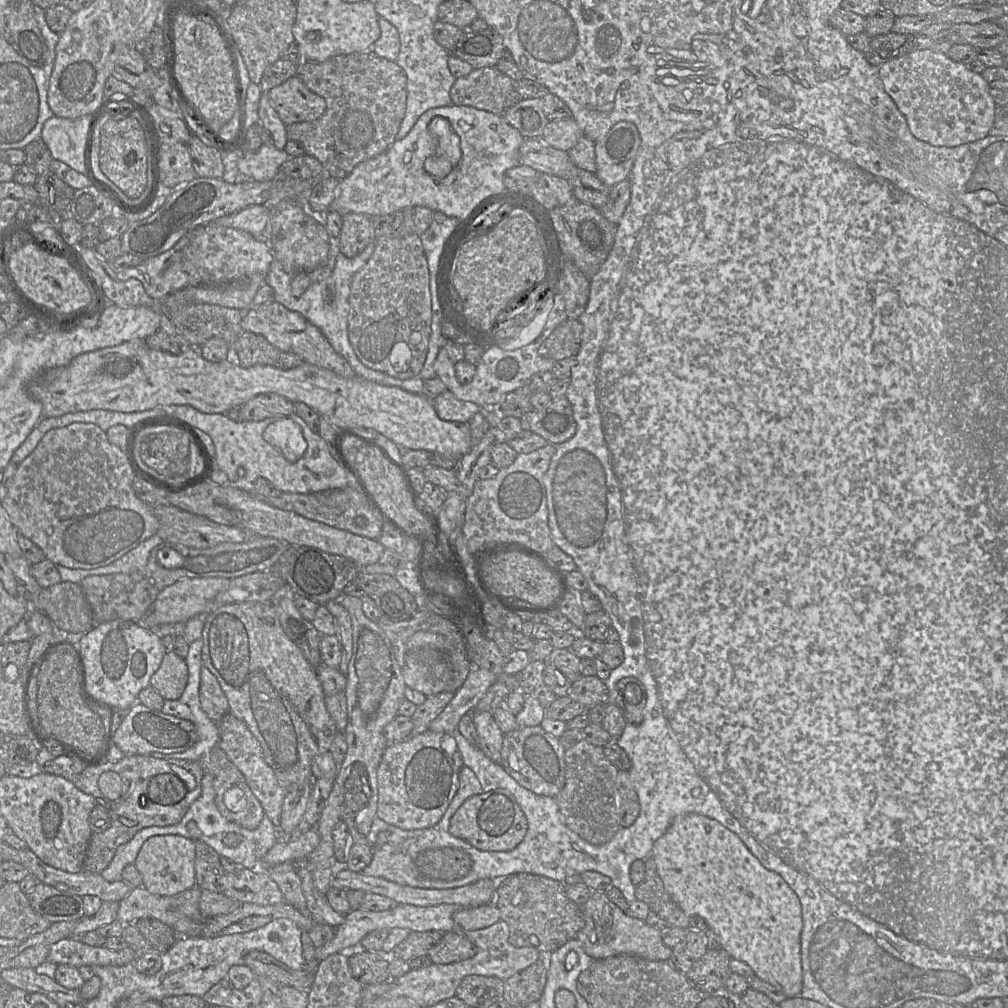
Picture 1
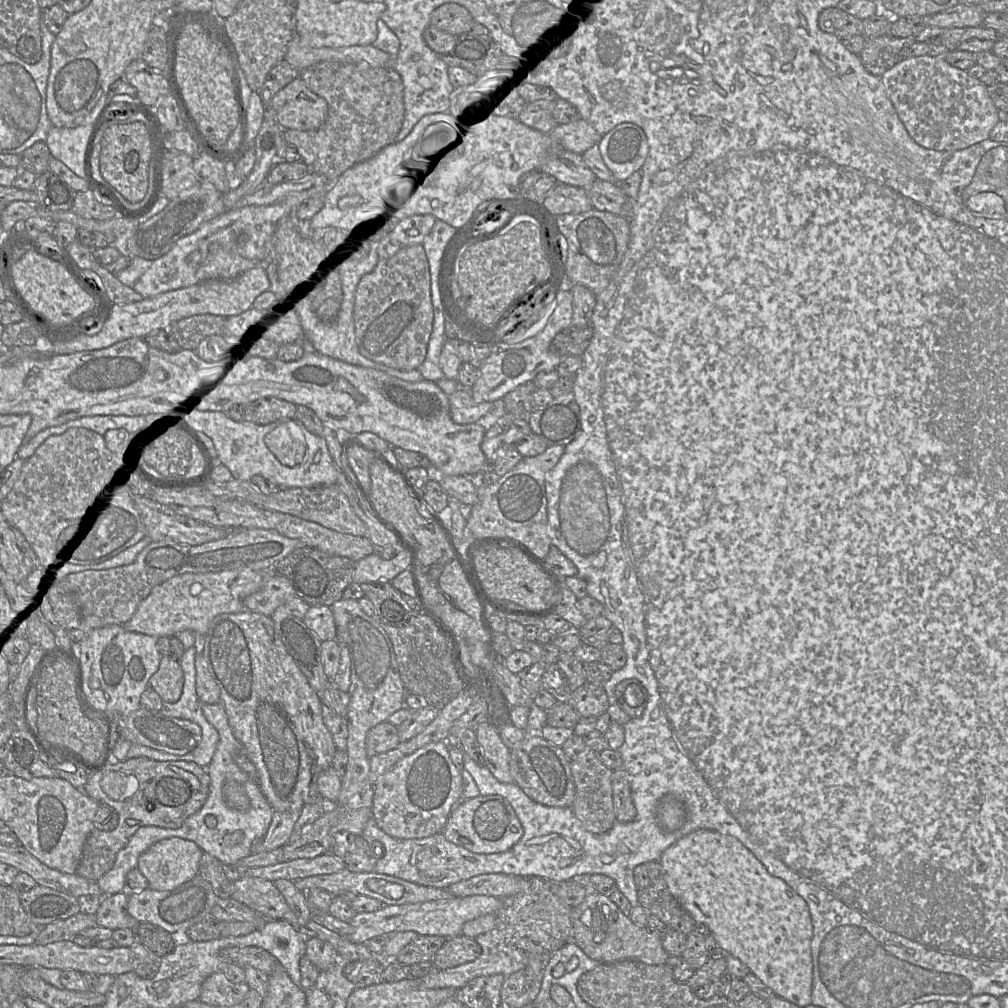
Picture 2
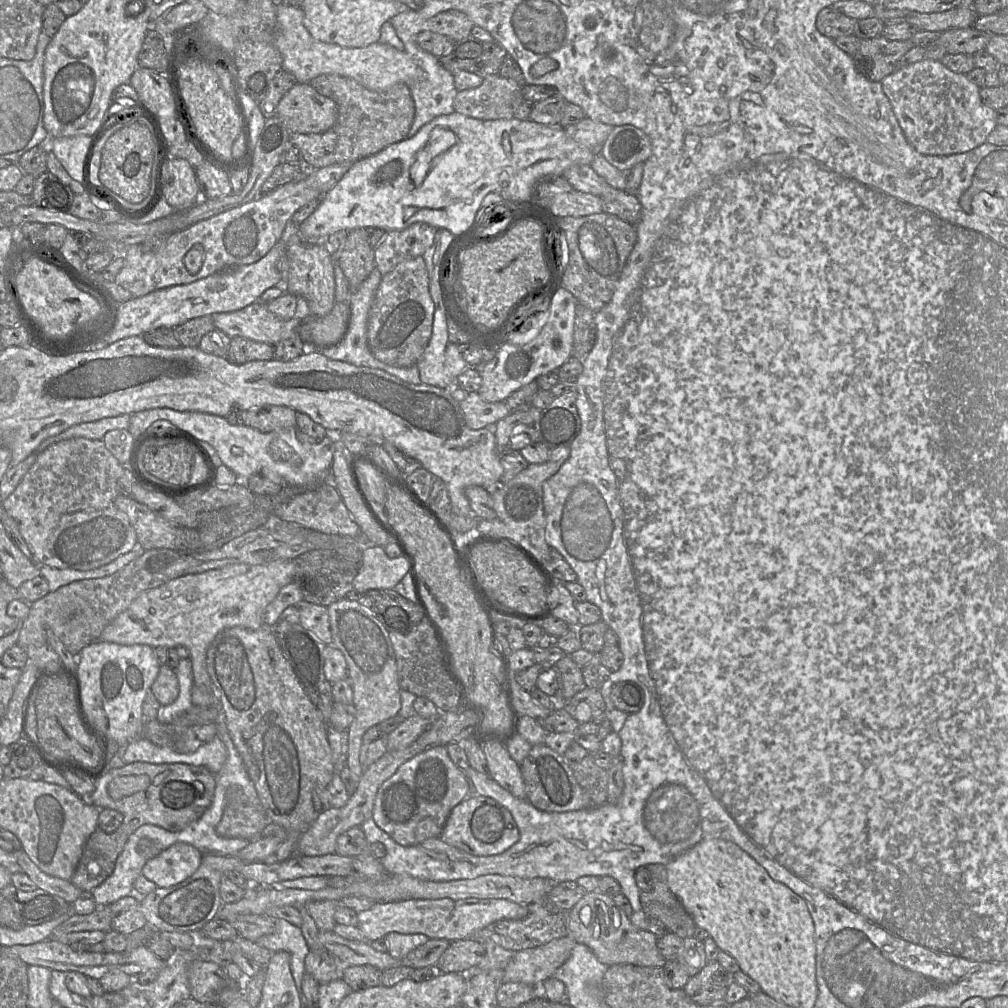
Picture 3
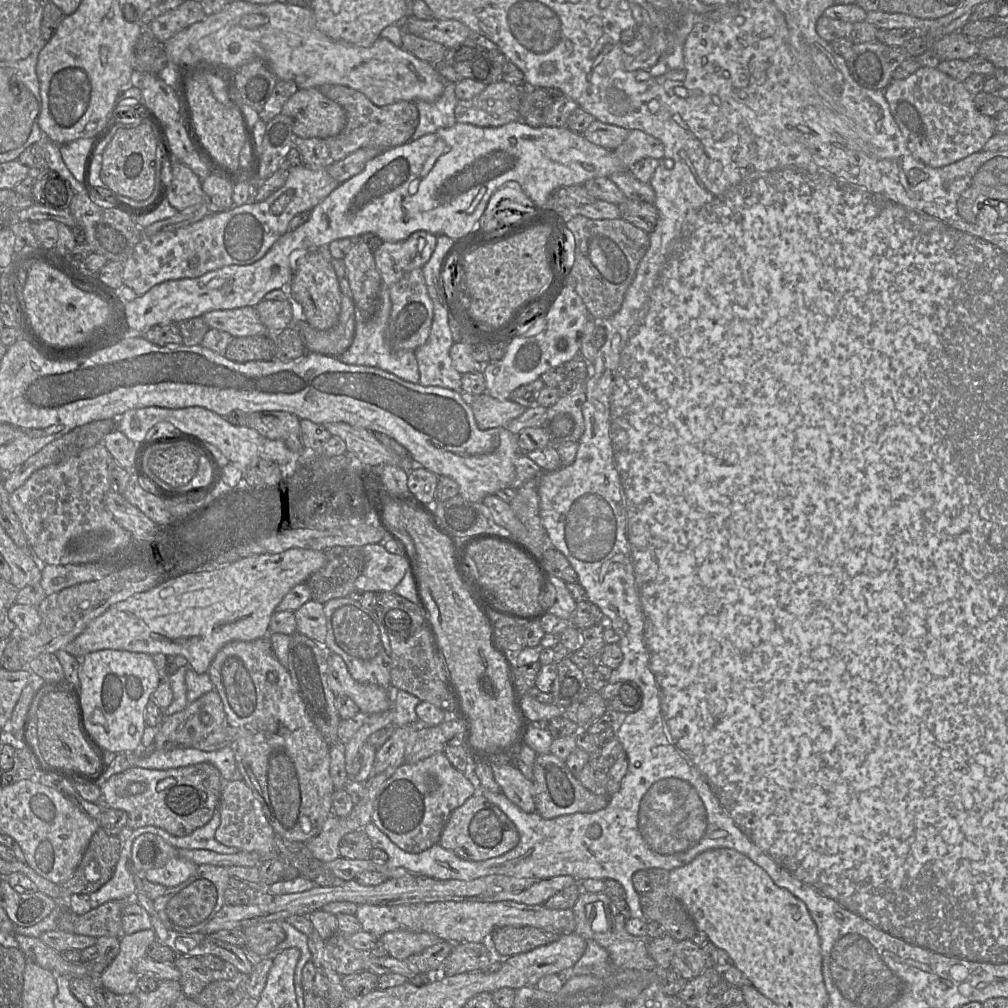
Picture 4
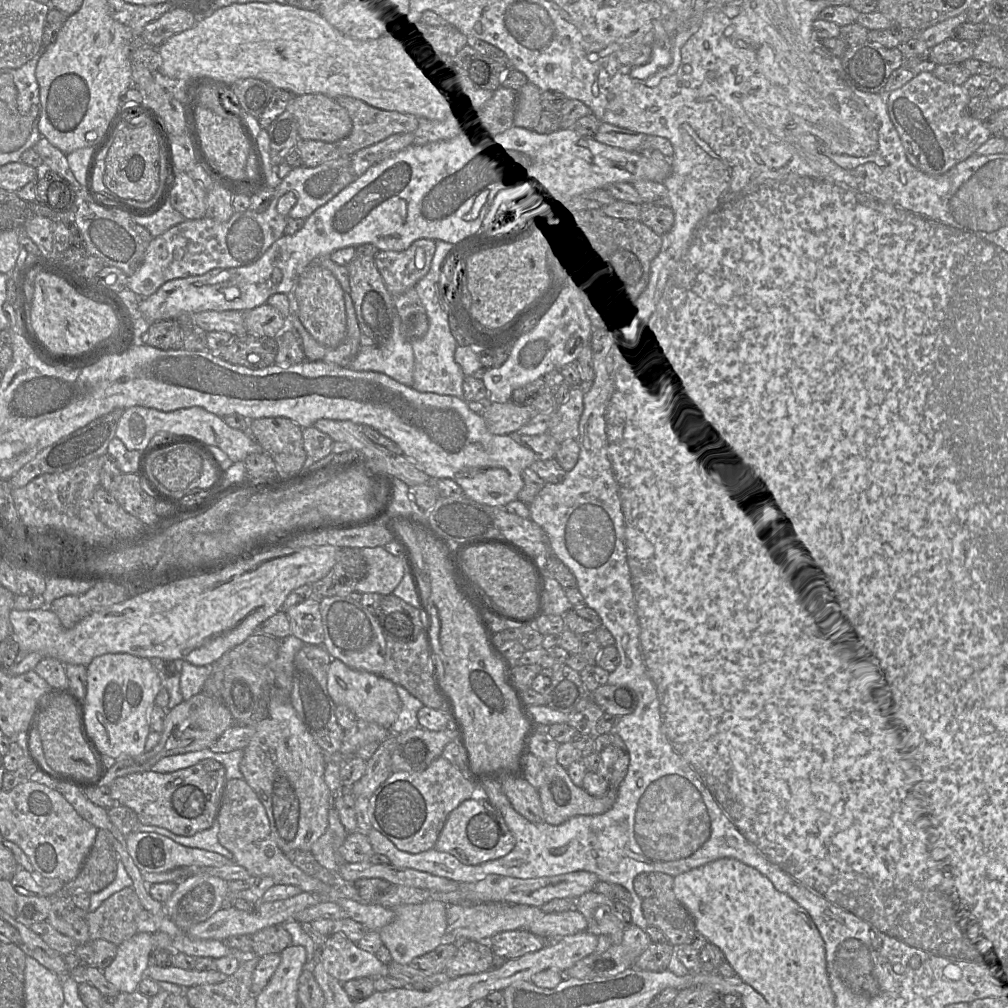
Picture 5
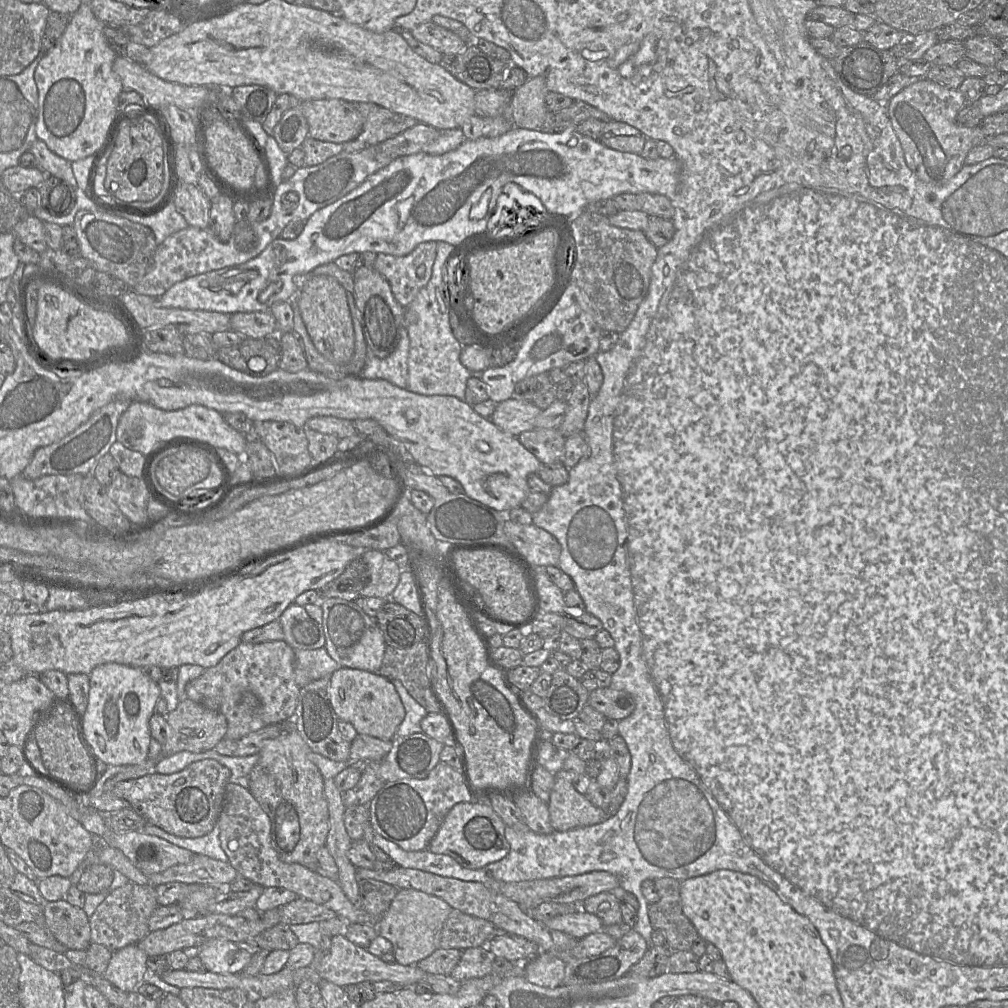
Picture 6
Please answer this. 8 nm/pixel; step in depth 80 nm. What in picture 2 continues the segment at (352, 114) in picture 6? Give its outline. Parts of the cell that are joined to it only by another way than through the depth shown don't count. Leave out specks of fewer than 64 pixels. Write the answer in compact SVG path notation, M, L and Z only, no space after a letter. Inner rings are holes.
M300 77L273 97L271 108L284 130L318 129L325 123L329 112L327 101L312 92Z

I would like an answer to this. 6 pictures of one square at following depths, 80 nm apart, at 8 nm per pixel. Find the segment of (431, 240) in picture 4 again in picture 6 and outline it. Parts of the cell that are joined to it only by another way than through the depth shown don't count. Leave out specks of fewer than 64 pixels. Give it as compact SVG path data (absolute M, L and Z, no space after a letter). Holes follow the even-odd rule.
M420 243L405 256L377 254L373 268L388 282L397 302L406 308L432 274L437 243Z

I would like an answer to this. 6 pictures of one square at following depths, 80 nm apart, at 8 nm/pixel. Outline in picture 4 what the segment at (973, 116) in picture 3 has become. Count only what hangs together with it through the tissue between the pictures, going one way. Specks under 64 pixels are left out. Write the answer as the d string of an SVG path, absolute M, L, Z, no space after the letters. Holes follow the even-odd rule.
M920 67L904 79L892 79L884 90L884 96L907 148L916 159L931 167L944 167L983 150L986 142L996 133L994 117L983 115L976 110L974 95L967 91L964 83L941 72L937 67Z

